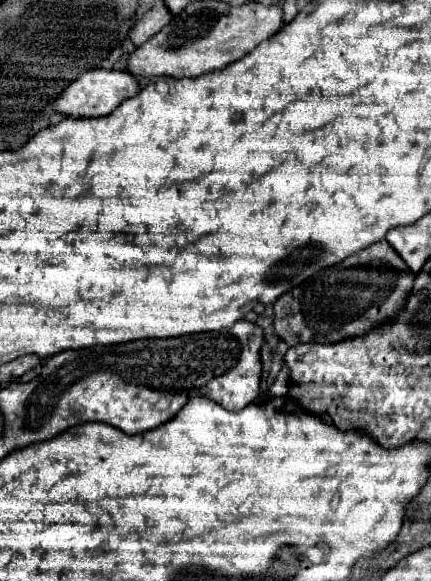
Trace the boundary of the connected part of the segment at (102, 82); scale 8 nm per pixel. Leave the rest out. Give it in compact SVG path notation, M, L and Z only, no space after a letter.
M90 70L86 74L82 74L76 82L72 82L56 100L54 100L54 110L58 114L64 116L74 116L74 118L100 118L100 116L108 116L118 104L122 104L124 100L132 98L138 94L138 80L128 74L128 72L120 72L120 70Z

